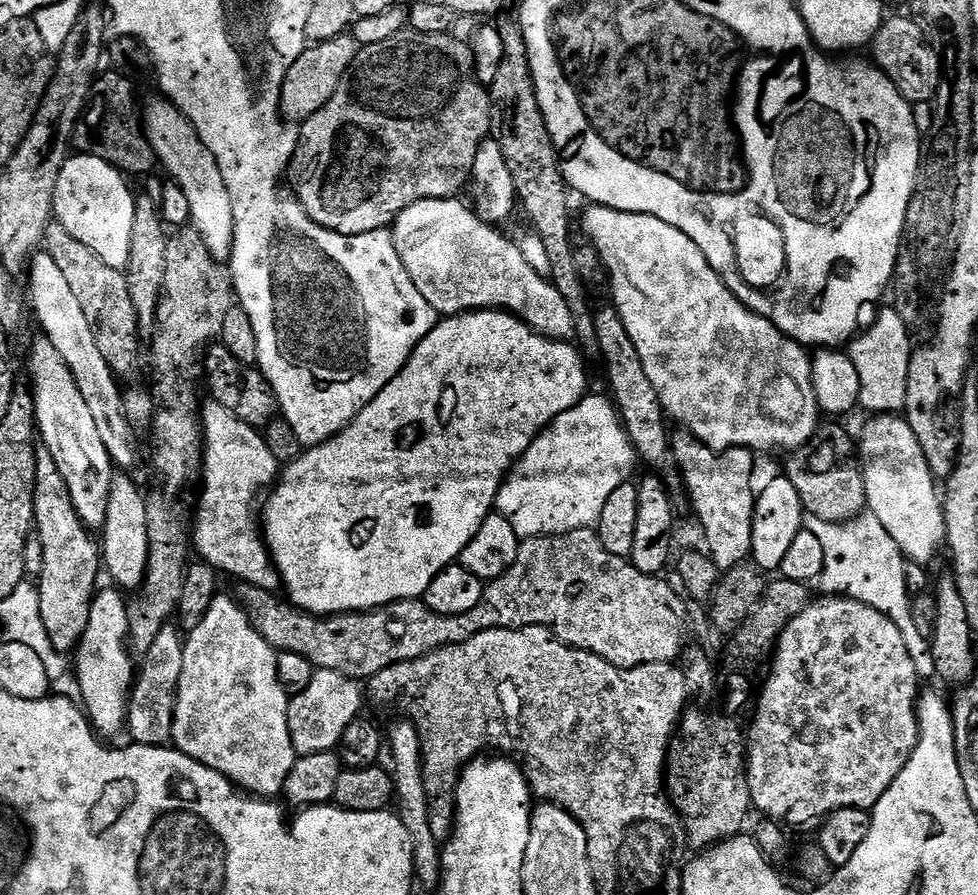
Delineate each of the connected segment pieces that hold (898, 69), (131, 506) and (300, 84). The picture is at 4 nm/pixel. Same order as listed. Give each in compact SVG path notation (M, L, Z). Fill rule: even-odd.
M889 15L880 26L880 32L876 35L874 49L876 57L874 63L881 72L887 74L890 82L908 100L909 104L929 103L935 97L940 88L942 71L940 72L941 53L935 51L928 39L922 34L920 27L911 15L904 16Z
M120 474L112 481L111 494L108 496L106 522L102 529L104 542L102 541L102 564L108 576L117 589L139 589L148 575L148 547L150 546L150 534L146 514L148 502L145 493L136 489L136 484L131 480L131 475Z
M351 34L336 36L332 40L313 43L305 48L304 53L290 66L286 74L286 82L282 86L282 98L280 99L280 115L288 122L303 122L308 120L338 90L340 80L348 73L348 68L356 61L358 45ZM297 120L297 121L296 121Z

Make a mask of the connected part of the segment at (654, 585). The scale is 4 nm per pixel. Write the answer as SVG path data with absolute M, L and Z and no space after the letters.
M583 528L582 530L574 530L567 532L561 536L535 536L521 543L518 550L518 558L516 564L510 566L510 570L506 574L502 574L497 580L491 581L485 587L482 594L482 602L478 602L478 606L474 606L474 610L470 610L466 614L458 614L457 616L439 616L434 610L430 610L419 599L415 600L397 600L394 604L385 604L382 608L369 610L366 612L345 612L343 616L311 616L309 612L304 612L295 604L287 599L281 598L276 592L267 592L253 584L243 582L235 585L234 599L237 604L243 608L244 613L250 618L250 622L254 626L254 630L258 630L258 634L262 634L262 638L266 638L266 642L271 648L276 649L277 653L289 652L290 654L302 654L302 658L309 660L315 669L337 671L338 674L348 676L349 679L355 682L364 682L371 678L374 674L378 674L382 670L386 670L395 664L402 662L410 662L417 660L423 656L429 656L431 652L438 651L439 648L449 648L451 644L461 644L466 642L472 636L477 636L479 632L485 632L488 628L529 628L530 626L542 626L549 628L555 639L562 641L570 648L581 648L583 652L594 654L598 658L602 658L606 662L610 662L619 668L637 668L643 664L670 664L681 659L681 653L686 647L688 639L688 608L685 597L679 591L675 592L670 585L660 576L647 576L642 574L642 570L635 568L631 559L616 556L611 550L611 547L602 539L599 531Z

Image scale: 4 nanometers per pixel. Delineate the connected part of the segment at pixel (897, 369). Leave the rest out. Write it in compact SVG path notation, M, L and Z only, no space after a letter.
M888 306L876 316L876 321L872 325L865 327L851 341L850 355L854 362L854 370L858 370L858 382L860 383L860 403L861 409L865 408L868 414L900 414L904 411L906 402L906 382L908 381L908 371L912 361L914 343L908 335L910 329L908 323L896 313L895 307Z

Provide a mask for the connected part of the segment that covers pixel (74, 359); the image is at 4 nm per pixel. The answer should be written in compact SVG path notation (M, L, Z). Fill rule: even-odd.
M46 250L37 251L31 257L30 267L26 272L27 280L32 286L32 306L36 310L36 316L40 319L41 326L44 327L43 335L62 354L66 366L70 366L74 378L78 382L78 388L82 390L82 396L86 398L86 404L90 406L90 411L94 414L94 422L98 422L98 434L102 434L102 442L106 442L106 450L110 454L113 465L120 470L132 470L128 468L132 468L136 464L136 448L132 445L131 438L128 437L130 425L124 414L122 388L116 385L118 383L116 373L112 371L106 358L102 358L102 350L98 350L94 330L90 326L90 322L86 322L86 314L82 311L82 305L78 303L74 290L70 290L70 285L66 283L66 277L62 275L62 270L58 270L54 258L50 258L50 254Z

